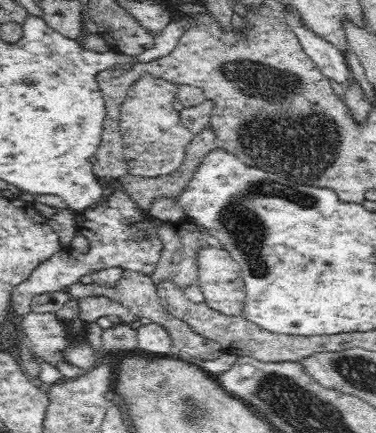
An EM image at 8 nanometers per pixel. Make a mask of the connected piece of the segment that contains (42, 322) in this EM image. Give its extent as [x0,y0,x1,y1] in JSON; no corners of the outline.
[20,312,85,379]

